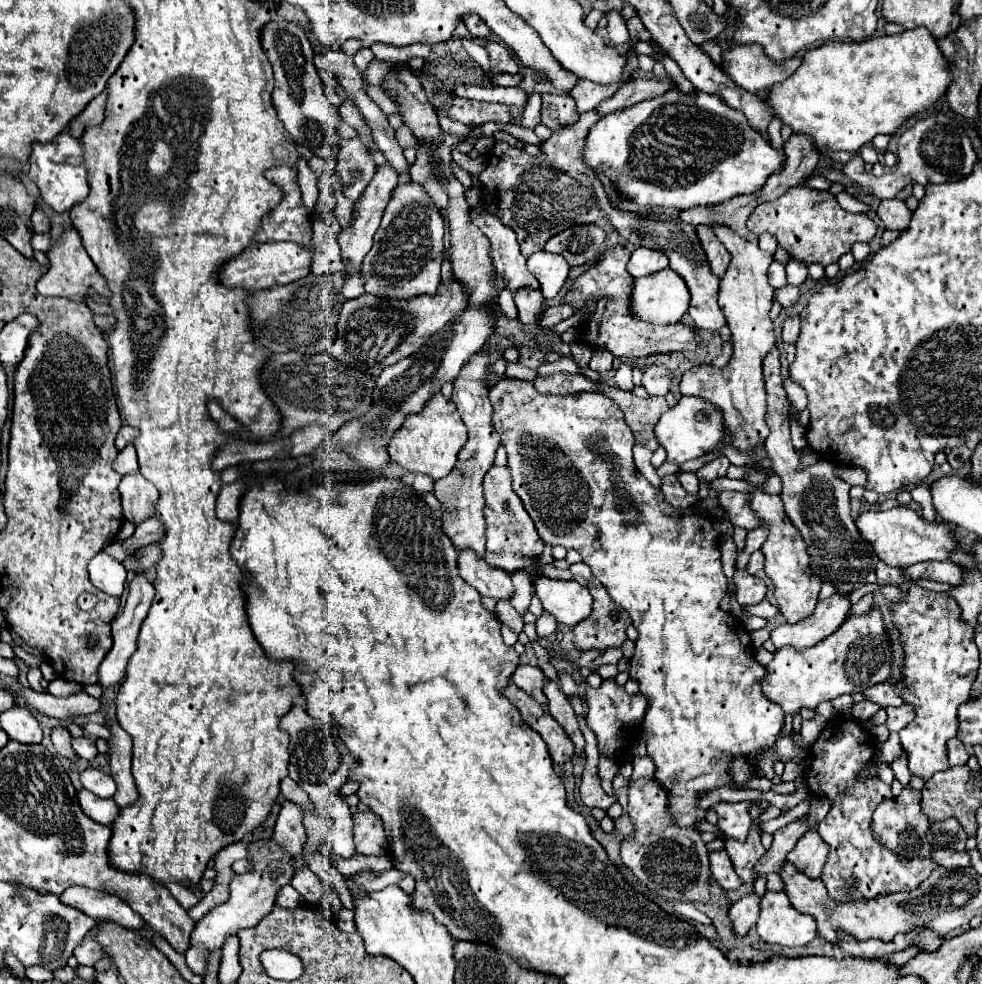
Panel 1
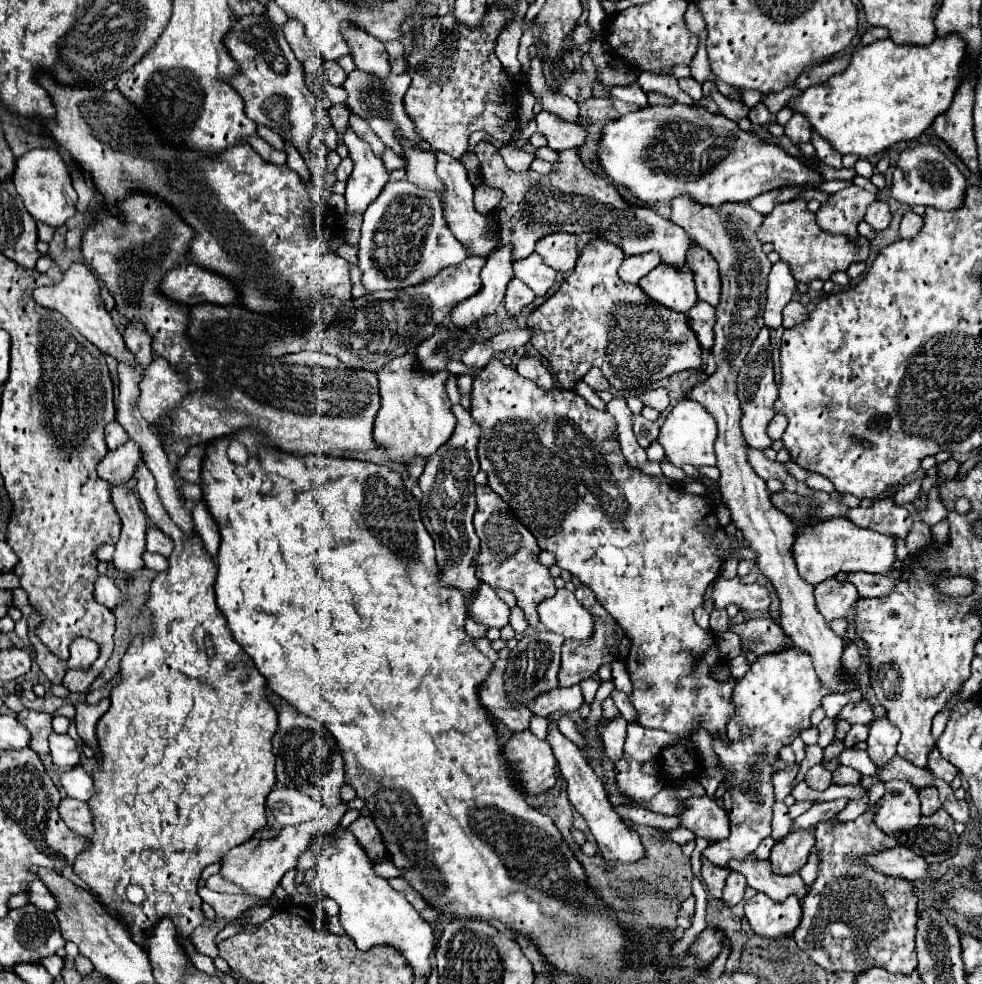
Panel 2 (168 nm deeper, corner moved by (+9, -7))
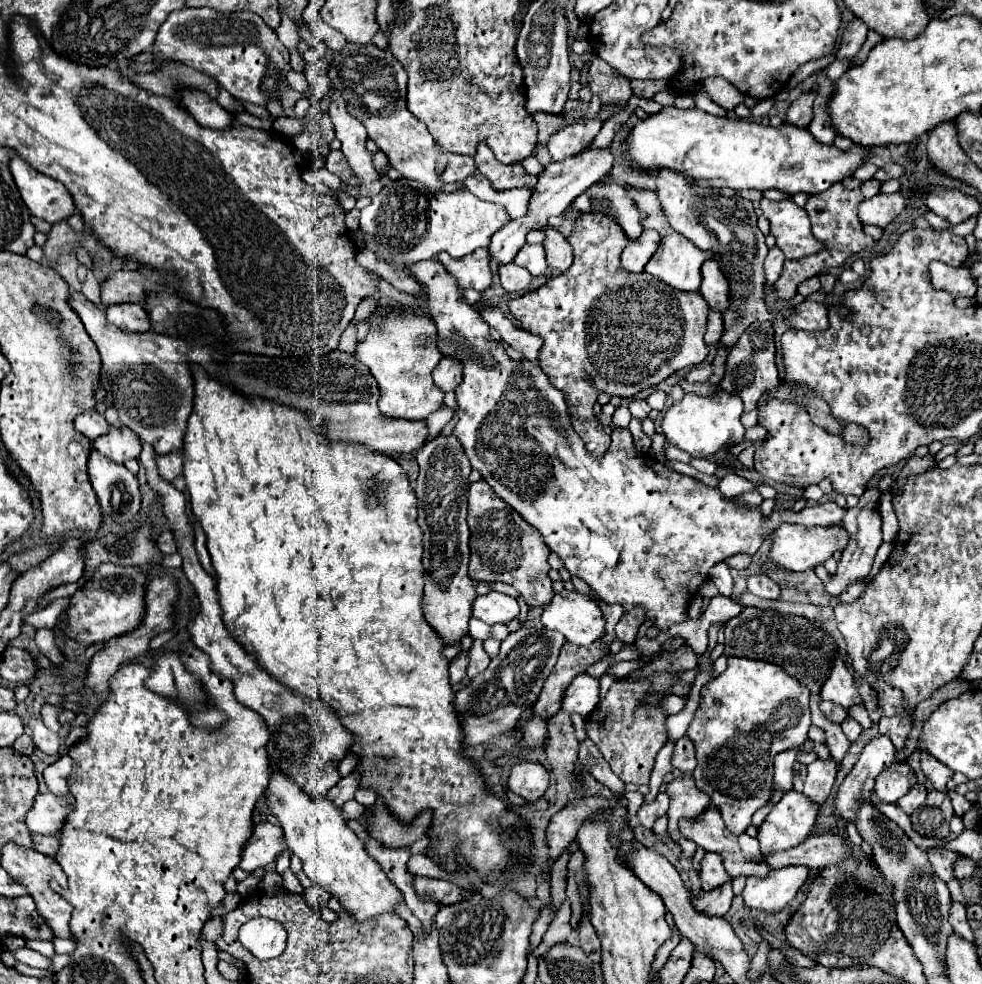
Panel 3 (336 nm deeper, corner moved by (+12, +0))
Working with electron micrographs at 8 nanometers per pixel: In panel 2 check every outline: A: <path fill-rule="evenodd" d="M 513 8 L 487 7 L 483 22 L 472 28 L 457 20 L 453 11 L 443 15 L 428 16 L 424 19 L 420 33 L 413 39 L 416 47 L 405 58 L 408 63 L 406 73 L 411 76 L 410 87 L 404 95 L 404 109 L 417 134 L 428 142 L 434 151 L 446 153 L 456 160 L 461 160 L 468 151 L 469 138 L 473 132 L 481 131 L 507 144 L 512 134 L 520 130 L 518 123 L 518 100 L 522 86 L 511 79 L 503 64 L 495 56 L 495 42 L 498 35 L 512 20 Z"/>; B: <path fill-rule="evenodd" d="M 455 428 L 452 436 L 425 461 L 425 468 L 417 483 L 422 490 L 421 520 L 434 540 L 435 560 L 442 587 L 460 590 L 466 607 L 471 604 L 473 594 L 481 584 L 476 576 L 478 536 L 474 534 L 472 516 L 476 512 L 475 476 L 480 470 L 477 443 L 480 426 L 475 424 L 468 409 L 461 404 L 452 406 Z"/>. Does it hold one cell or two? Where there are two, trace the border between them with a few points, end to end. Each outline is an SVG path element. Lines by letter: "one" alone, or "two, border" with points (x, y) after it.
A: one
B: one

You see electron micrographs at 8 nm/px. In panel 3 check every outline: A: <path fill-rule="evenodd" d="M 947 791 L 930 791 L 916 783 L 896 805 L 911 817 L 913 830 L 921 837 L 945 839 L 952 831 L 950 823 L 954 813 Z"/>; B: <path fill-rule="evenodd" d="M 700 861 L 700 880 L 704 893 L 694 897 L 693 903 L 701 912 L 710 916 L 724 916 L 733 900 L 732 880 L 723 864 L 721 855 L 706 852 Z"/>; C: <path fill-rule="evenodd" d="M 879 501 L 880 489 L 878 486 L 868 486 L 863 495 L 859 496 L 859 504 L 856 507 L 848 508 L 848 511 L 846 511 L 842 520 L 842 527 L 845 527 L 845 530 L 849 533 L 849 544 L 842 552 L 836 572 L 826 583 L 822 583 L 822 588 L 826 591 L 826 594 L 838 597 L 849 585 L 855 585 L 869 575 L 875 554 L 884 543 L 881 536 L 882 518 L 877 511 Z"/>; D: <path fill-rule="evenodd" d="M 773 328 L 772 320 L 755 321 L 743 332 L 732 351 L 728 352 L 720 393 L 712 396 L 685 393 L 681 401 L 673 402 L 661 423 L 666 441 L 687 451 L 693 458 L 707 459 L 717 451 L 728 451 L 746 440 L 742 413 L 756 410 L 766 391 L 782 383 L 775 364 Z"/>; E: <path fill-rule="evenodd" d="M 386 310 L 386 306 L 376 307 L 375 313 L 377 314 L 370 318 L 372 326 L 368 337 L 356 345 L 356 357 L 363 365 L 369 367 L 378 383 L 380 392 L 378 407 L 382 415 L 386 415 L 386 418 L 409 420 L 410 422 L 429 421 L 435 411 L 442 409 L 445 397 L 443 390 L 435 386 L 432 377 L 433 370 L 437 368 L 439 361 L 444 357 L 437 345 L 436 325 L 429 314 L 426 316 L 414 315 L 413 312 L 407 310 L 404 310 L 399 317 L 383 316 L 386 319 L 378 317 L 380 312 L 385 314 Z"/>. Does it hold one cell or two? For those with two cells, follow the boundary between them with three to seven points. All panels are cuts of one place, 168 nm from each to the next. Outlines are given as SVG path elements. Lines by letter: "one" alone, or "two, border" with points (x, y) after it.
A: two, border (928, 792), (925, 800), (909, 815)
B: two, border (730, 880), (717, 886), (704, 892)
C: one
D: two, border (722, 391), (737, 395), (741, 399), (744, 411)
E: one

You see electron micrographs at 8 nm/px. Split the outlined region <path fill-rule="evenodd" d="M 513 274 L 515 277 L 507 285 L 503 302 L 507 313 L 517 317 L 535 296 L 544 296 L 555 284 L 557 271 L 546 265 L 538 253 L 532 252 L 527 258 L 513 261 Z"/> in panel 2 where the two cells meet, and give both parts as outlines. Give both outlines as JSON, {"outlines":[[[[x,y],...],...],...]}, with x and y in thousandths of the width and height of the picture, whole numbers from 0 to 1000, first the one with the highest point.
{"outlines":[[[[542,256],[537,262],[522,265],[522,278],[540,292],[546,302],[550,302],[565,289],[567,275],[556,269],[548,257]]],[[[529,283],[521,284],[516,290],[514,303],[512,305],[516,318],[521,322],[527,321],[534,311],[544,306],[545,299],[542,294],[531,287]]]]}

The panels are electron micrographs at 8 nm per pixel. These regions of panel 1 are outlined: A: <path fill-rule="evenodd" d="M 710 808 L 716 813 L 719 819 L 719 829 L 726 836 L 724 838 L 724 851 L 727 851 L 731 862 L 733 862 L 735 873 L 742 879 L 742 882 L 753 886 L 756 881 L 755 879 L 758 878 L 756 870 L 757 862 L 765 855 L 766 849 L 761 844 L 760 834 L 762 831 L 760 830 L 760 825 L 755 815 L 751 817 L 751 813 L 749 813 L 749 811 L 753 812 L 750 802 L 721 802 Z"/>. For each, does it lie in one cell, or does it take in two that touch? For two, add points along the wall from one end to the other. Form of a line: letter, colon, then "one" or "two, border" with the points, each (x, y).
A: two, border (755, 819), (753, 826), (743, 841), (730, 837), (726, 838)

